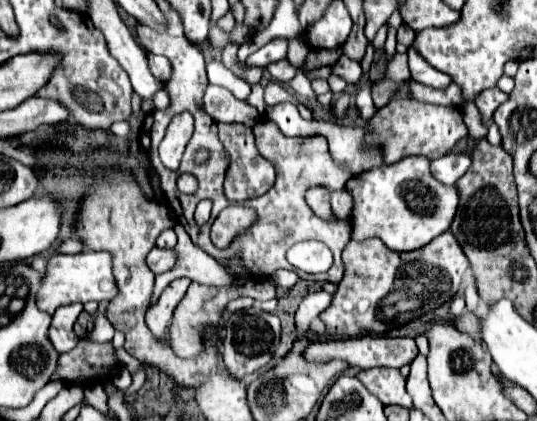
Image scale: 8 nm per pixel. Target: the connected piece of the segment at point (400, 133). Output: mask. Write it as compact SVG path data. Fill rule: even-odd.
M392 98L378 114L368 122L372 130L372 140L382 146L384 164L394 164L406 156L426 156L440 158L448 154L462 138L468 136L466 124L462 122L462 112L454 106L424 104L414 98Z

